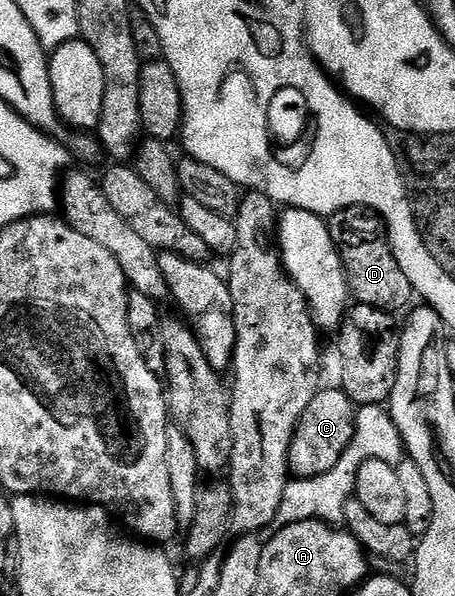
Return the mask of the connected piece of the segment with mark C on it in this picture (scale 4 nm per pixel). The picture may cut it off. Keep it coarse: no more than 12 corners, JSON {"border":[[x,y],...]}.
{"border":[[318,389],[298,422],[289,473],[323,476],[351,444],[355,403]]}

